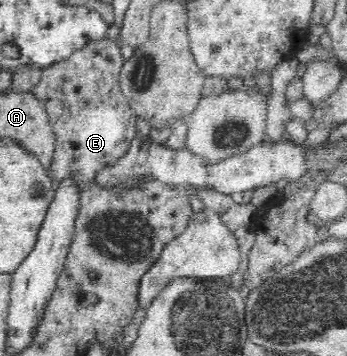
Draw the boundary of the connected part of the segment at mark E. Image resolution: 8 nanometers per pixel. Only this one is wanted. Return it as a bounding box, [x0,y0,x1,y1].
[33,37,136,187]

